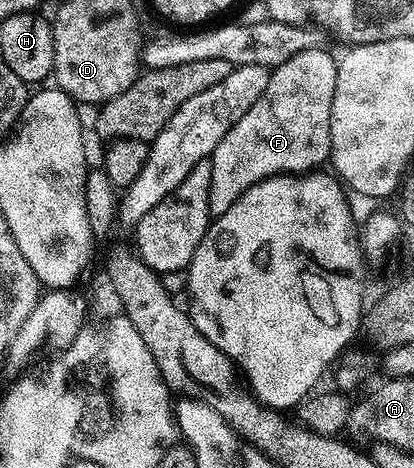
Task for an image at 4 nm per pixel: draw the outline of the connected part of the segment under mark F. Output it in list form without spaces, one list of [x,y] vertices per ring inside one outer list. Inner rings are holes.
[[[320,46],[295,54],[295,58],[287,58],[283,66],[270,71],[262,97],[215,146],[211,157],[210,217],[227,214],[252,184],[272,176],[311,172],[329,160],[336,77],[335,56]]]

